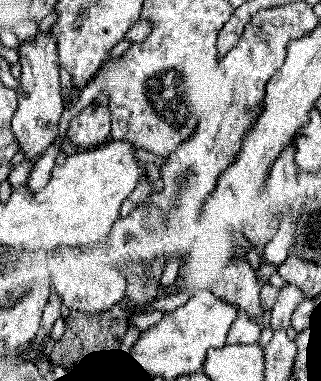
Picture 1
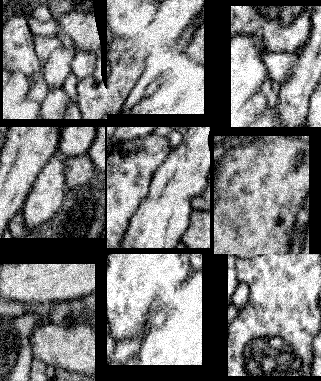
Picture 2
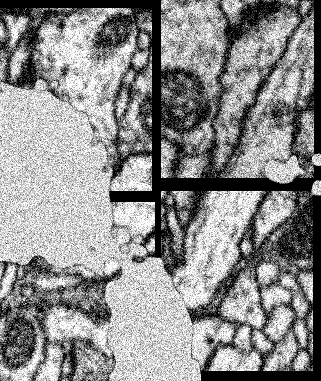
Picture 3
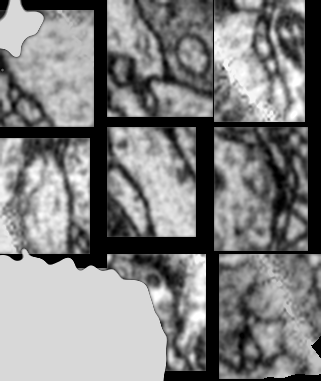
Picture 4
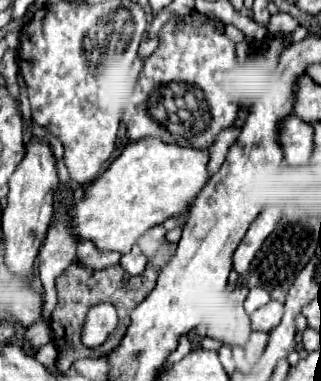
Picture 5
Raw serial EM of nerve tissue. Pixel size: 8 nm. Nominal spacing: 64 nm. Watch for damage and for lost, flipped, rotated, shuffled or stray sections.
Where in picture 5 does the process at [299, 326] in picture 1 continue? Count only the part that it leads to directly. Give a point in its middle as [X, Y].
[312, 340]

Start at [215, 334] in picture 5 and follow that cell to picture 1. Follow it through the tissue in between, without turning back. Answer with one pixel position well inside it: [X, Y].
[237, 282]

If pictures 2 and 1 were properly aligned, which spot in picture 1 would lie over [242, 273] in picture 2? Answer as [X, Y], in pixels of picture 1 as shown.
[150, 3]

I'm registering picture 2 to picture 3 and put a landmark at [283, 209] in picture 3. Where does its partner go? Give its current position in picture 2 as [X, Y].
[49, 204]

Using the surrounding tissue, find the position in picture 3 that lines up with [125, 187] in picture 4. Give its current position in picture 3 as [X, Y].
[271, 204]

